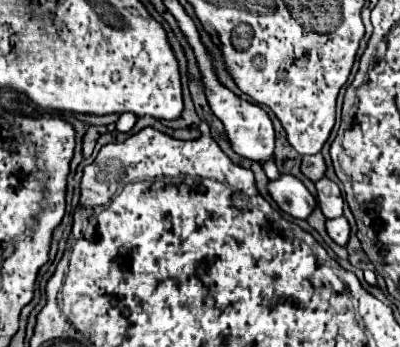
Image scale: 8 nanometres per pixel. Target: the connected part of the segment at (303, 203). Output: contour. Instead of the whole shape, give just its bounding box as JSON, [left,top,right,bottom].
[268,175,316,219]

